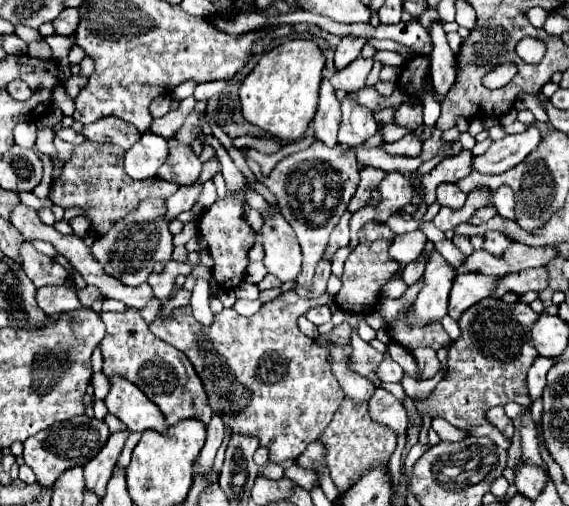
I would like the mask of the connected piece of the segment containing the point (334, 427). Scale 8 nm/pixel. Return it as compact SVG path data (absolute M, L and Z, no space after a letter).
M344 398L340 408L336 410L332 422L320 436L320 442L328 446L326 464L330 470L330 478L336 484L336 488L348 490L352 484L356 484L364 474L368 474L376 466L386 466L390 456L396 450L396 432L390 428L384 428L382 424L376 424L368 416L368 404L352 404L352 400Z

